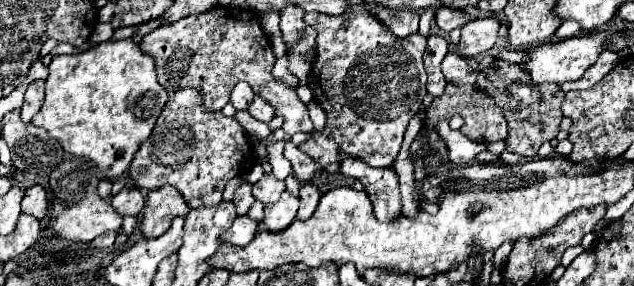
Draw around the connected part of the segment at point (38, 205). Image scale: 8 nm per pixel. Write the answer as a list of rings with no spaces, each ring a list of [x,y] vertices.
[[[42,186],[26,188],[26,194],[22,198],[22,212],[30,214],[34,218],[42,218],[46,214],[46,208],[48,208],[46,190]]]

